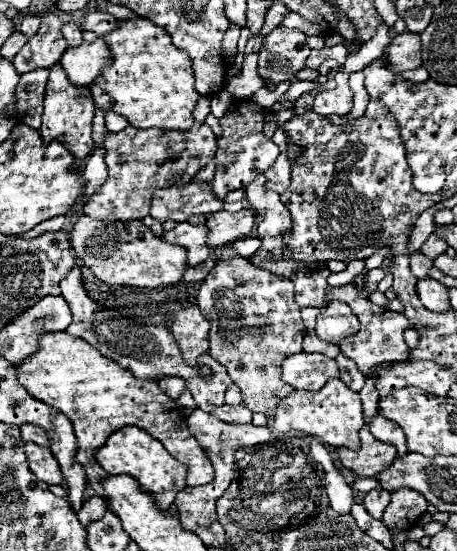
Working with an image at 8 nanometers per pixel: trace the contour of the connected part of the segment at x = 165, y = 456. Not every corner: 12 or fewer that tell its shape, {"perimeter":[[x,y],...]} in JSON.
{"perimeter":[[138,427],[96,451],[108,475],[130,475],[166,511],[186,465]]}

